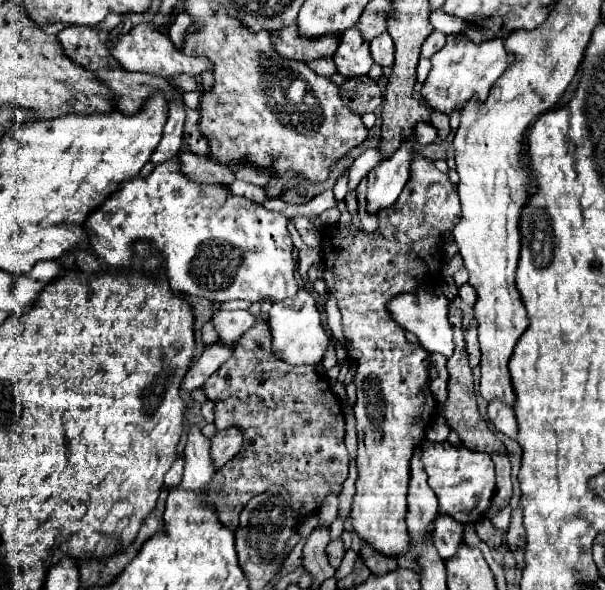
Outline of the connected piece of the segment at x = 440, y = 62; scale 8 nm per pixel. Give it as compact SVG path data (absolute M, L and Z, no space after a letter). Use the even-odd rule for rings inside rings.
M452 34L448 36L446 46L438 50L430 60L432 60L432 70L420 94L426 106L450 116L454 110L460 110L470 98L478 98L478 102L482 104L488 96L490 86L502 76L506 66L510 66L512 54L504 50L502 40L488 40L482 44L474 44L464 34Z

